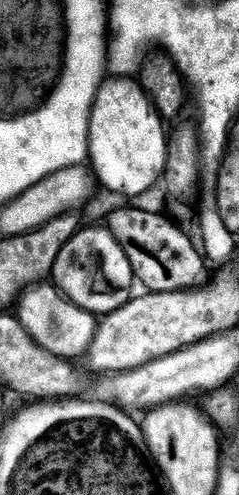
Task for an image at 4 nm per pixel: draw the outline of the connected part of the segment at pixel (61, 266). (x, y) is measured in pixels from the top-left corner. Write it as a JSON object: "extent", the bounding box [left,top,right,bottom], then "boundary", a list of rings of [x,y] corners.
{"extent":[52,226,136,316],"boundary":[[[98,226],[79,229],[64,244],[56,258],[52,276],[53,285],[62,295],[91,316],[112,314],[121,306],[128,305],[132,299],[130,285],[136,282],[132,264],[128,264],[128,256],[124,256],[124,248],[120,248],[109,229],[102,227],[101,230]]]}

